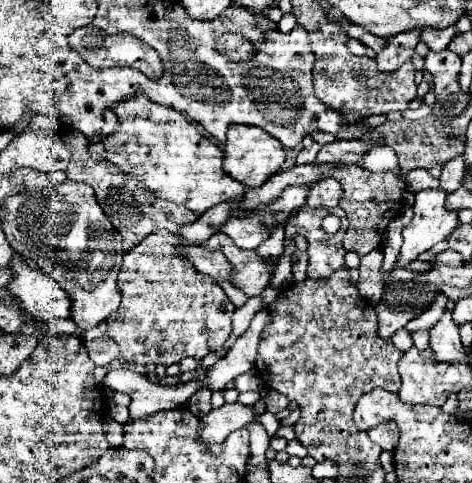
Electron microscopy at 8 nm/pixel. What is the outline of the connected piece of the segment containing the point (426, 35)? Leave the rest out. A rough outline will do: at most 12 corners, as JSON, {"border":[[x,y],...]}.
{"border":[[455,26],[423,30],[421,40],[431,50],[443,50],[455,38]]}

